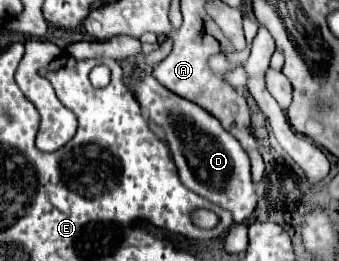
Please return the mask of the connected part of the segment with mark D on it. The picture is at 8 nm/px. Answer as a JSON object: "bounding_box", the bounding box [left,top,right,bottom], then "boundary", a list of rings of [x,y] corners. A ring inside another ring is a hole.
{"bounding_box":[133,75,257,223],"boundary":[[[139,75],[133,93],[147,117],[165,131],[165,141],[171,149],[181,183],[193,193],[219,205],[233,215],[235,223],[245,221],[257,205],[255,187],[251,183],[251,167],[247,153],[223,125],[199,105],[165,89],[153,75]]]}

